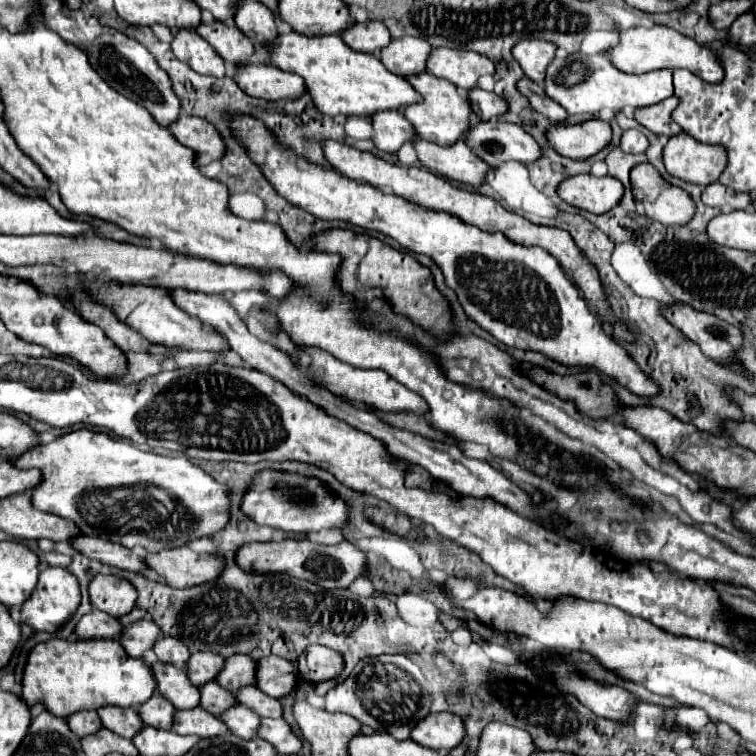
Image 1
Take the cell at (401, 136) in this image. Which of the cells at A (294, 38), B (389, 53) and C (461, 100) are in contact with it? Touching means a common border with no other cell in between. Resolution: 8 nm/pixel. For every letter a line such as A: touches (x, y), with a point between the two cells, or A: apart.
A: touches (386, 110)
B: apart
C: touches (410, 124)

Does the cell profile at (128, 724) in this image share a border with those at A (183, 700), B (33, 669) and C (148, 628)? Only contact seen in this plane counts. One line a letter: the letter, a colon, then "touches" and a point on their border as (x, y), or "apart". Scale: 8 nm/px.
A: apart
B: touches (117, 706)
C: apart

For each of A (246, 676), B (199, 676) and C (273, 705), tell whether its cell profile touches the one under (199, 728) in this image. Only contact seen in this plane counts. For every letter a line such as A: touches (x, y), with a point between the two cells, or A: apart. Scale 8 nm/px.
A: apart
B: apart
C: apart

